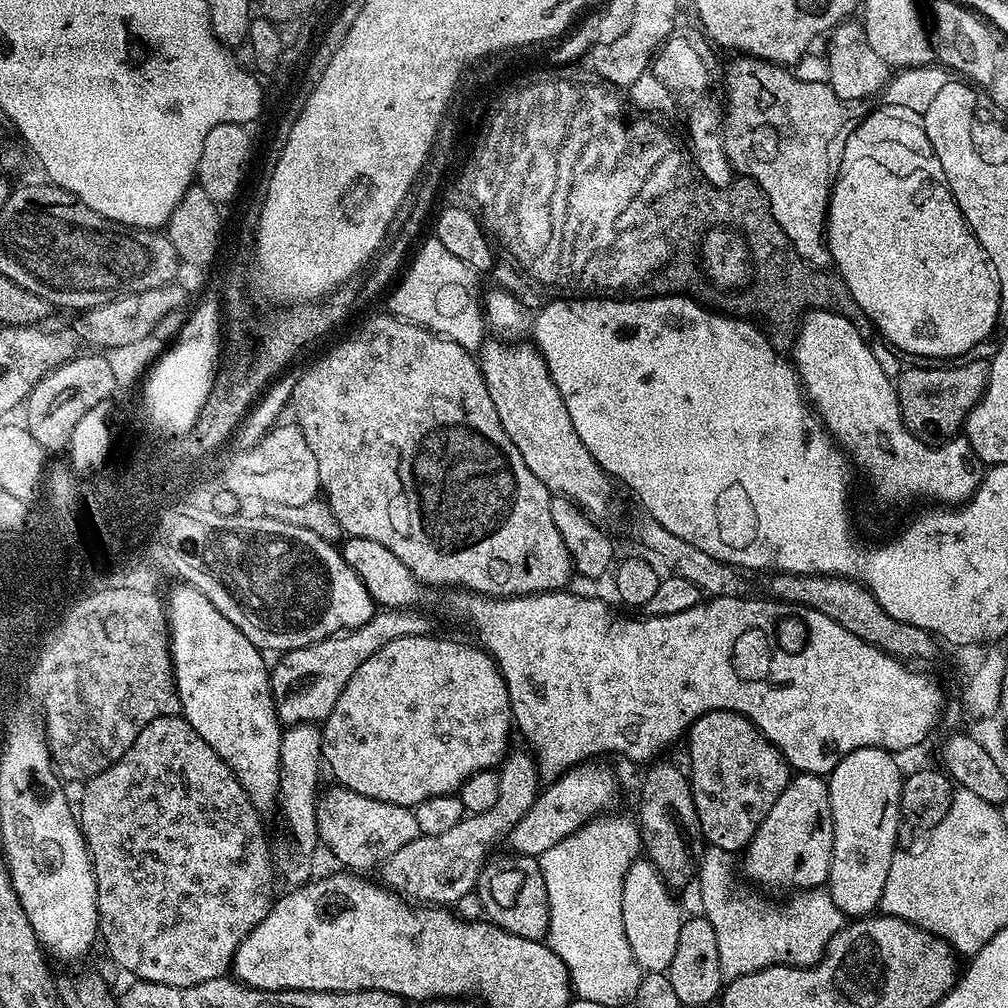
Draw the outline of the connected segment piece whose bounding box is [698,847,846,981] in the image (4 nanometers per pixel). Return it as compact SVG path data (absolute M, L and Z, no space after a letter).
M709 847L708 853L698 860L698 879L700 878L700 904L702 914L714 926L714 935L718 938L718 962L725 981L737 980L739 976L754 974L763 968L773 968L785 964L791 968L811 968L824 957L826 946L834 934L844 927L846 917L838 906L834 906L834 898L823 887L797 891L789 895L785 904L771 904L760 896L748 896L744 888L736 885L736 876L732 873L733 853L723 852Z

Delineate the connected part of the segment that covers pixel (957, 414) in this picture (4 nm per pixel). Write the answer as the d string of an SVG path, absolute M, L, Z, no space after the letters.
M970 360L956 362L953 368L948 366L932 366L936 368L905 367L900 375L895 377L896 393L900 403L900 413L905 426L915 435L929 442L943 442L959 433L968 419L970 410L984 396L988 385L988 360Z

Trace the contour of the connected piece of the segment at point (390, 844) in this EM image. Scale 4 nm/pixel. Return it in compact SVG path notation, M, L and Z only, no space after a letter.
M332 786L325 796L323 793L319 797L316 825L320 844L332 851L333 858L340 863L337 865L348 870L375 869L386 858L390 858L390 854L402 850L406 842L414 842L414 838L420 835L412 809L390 802L378 802L374 798L354 794L354 790L339 786Z

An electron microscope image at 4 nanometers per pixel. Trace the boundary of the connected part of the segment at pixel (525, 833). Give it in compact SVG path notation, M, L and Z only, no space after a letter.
M585 762L569 768L563 776L551 781L537 795L532 809L508 831L506 843L512 847L509 849L513 853L538 858L546 850L550 850L550 846L556 846L558 842L574 834L597 814L615 809L612 807L616 804L619 792L616 776L604 762Z

